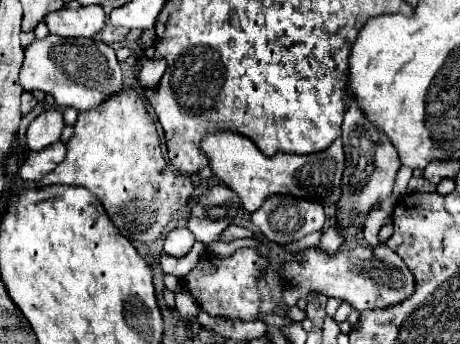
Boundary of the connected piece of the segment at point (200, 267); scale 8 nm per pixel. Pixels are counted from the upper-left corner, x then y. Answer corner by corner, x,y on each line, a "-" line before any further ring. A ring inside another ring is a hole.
240,248
230,258
218,258
212,252
204,252
196,268
188,272
182,286
196,298
196,302
212,316
256,320
258,318
258,278
266,266
266,260
252,248

